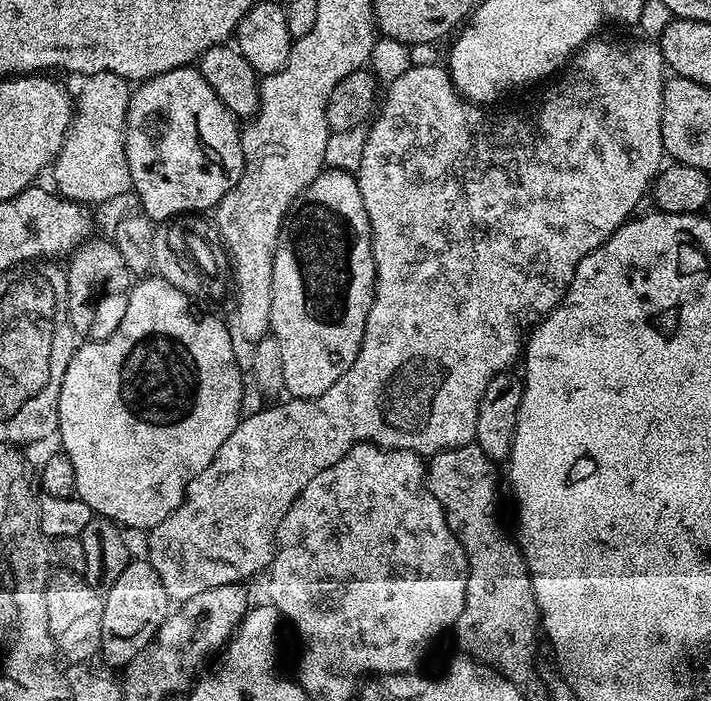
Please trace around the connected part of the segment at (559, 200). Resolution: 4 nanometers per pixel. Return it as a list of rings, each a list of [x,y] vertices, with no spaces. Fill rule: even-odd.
[[[593,38],[589,40],[588,43],[582,45],[579,52],[572,57],[567,67],[559,73],[558,79],[555,81],[557,84],[541,98],[540,105],[538,105],[537,108],[528,108],[525,112],[488,112],[492,110],[479,104],[474,104],[471,100],[465,100],[464,97],[457,92],[455,86],[452,85],[452,78],[448,75],[447,67],[440,65],[439,68],[436,64],[420,64],[417,68],[416,65],[410,66],[406,70],[406,74],[394,78],[387,85],[388,93],[386,93],[385,96],[383,93],[382,103],[379,105],[378,111],[375,113],[374,119],[367,129],[368,137],[366,138],[366,146],[362,149],[362,166],[354,173],[356,181],[358,182],[358,188],[362,194],[362,202],[366,206],[366,214],[370,218],[370,226],[372,227],[372,253],[374,254],[374,266],[376,267],[374,298],[370,306],[370,314],[366,318],[366,330],[362,334],[362,346],[358,350],[358,354],[354,358],[350,370],[346,370],[346,374],[342,374],[342,378],[338,378],[338,382],[334,382],[334,386],[330,386],[330,390],[326,390],[326,394],[315,396],[309,400],[288,398],[285,399],[285,404],[276,404],[273,408],[264,408],[261,412],[250,413],[249,416],[247,413],[247,415],[241,419],[240,423],[237,424],[234,434],[230,434],[230,438],[226,438],[226,442],[222,442],[222,450],[218,450],[218,454],[214,454],[214,462],[210,462],[210,466],[206,466],[206,470],[202,470],[202,474],[198,474],[198,478],[194,478],[194,482],[190,482],[190,486],[184,492],[184,500],[178,506],[178,510],[174,510],[174,514],[170,514],[170,518],[166,518],[159,526],[151,529],[151,531],[147,533],[148,552],[146,552],[146,558],[154,566],[154,570],[158,570],[158,578],[162,578],[162,586],[166,586],[166,594],[168,595],[169,601],[179,602],[186,598],[194,598],[194,594],[202,594],[202,590],[210,590],[214,586],[226,586],[227,584],[248,582],[251,576],[256,576],[259,572],[261,575],[261,573],[272,564],[272,559],[276,553],[276,531],[282,522],[282,518],[286,518],[286,510],[290,510],[290,506],[296,501],[298,494],[302,494],[302,490],[306,490],[310,478],[314,478],[318,474],[322,474],[322,470],[334,466],[334,462],[338,462],[343,458],[355,444],[367,442],[370,444],[379,444],[381,448],[409,448],[410,451],[417,452],[421,458],[431,458],[435,452],[441,452],[447,448],[457,448],[463,444],[471,444],[475,441],[476,423],[478,422],[478,402],[482,402],[482,394],[486,390],[486,386],[490,386],[490,382],[498,373],[509,371],[509,369],[513,367],[512,363],[514,363],[515,360],[517,363],[517,361],[521,359],[526,343],[526,333],[537,321],[547,316],[549,312],[553,312],[562,302],[562,298],[568,293],[568,286],[574,278],[578,262],[582,262],[582,258],[586,258],[586,254],[598,250],[598,246],[602,246],[602,242],[609,240],[609,238],[626,223],[629,217],[637,211],[635,208],[639,206],[640,199],[642,199],[643,196],[645,199],[652,181],[656,179],[666,160],[666,153],[662,146],[662,126],[660,125],[666,65],[660,53],[659,43],[647,38],[635,38],[636,40],[630,41],[629,44],[619,44],[616,40],[600,39],[601,38]]]

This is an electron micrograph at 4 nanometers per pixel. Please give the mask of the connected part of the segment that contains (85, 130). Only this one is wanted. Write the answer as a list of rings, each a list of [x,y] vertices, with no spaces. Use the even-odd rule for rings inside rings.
[[[110,71],[85,77],[81,84],[74,100],[72,124],[50,173],[57,193],[63,199],[92,206],[131,189],[132,179],[124,146],[124,122],[132,88],[129,81]]]

